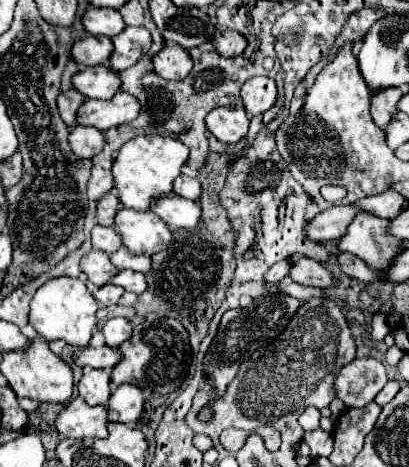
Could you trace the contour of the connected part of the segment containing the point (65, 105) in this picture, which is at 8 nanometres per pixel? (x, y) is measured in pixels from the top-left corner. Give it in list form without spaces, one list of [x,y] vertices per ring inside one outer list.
[[[66,90],[58,96],[58,112],[68,126],[76,126],[76,110],[82,106],[84,100],[86,98],[78,90]]]

